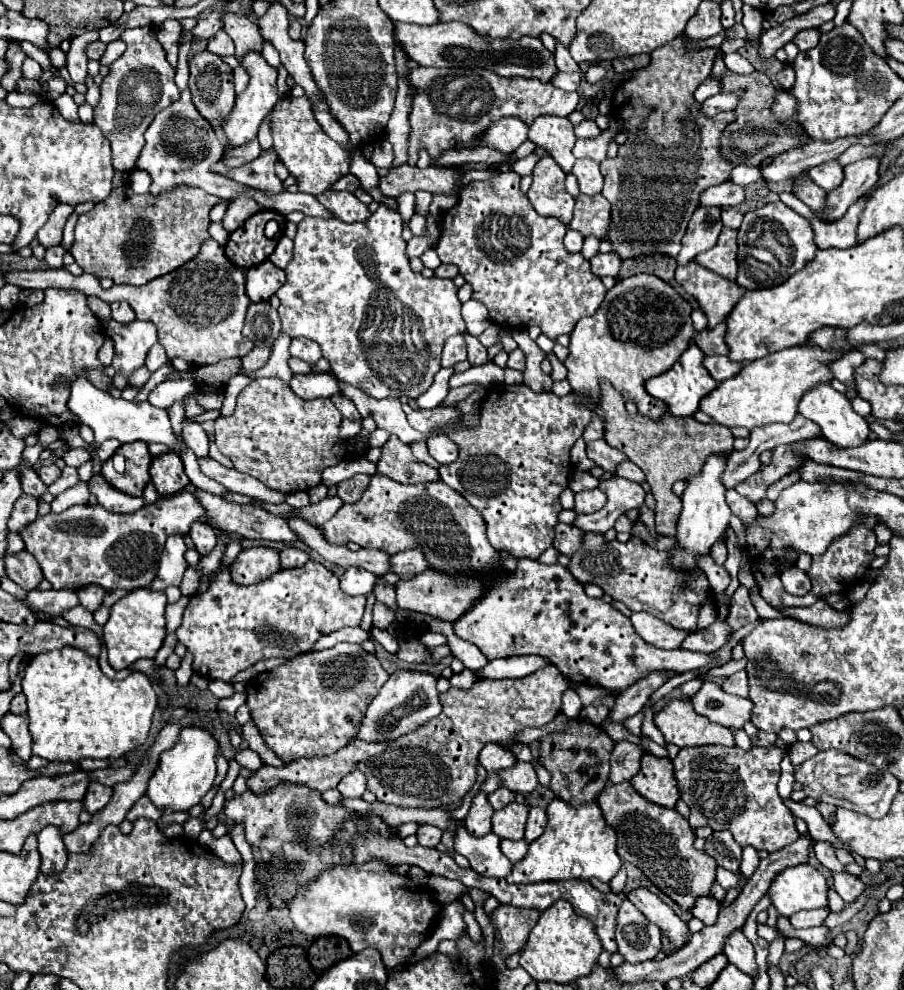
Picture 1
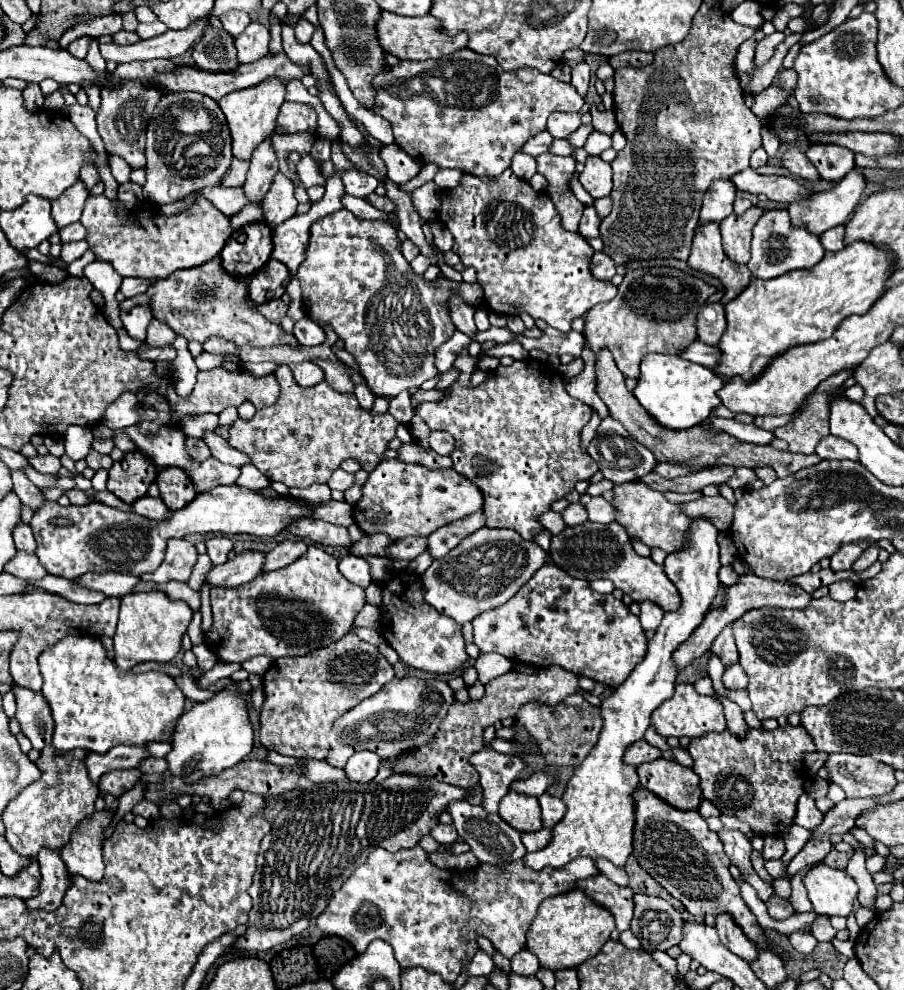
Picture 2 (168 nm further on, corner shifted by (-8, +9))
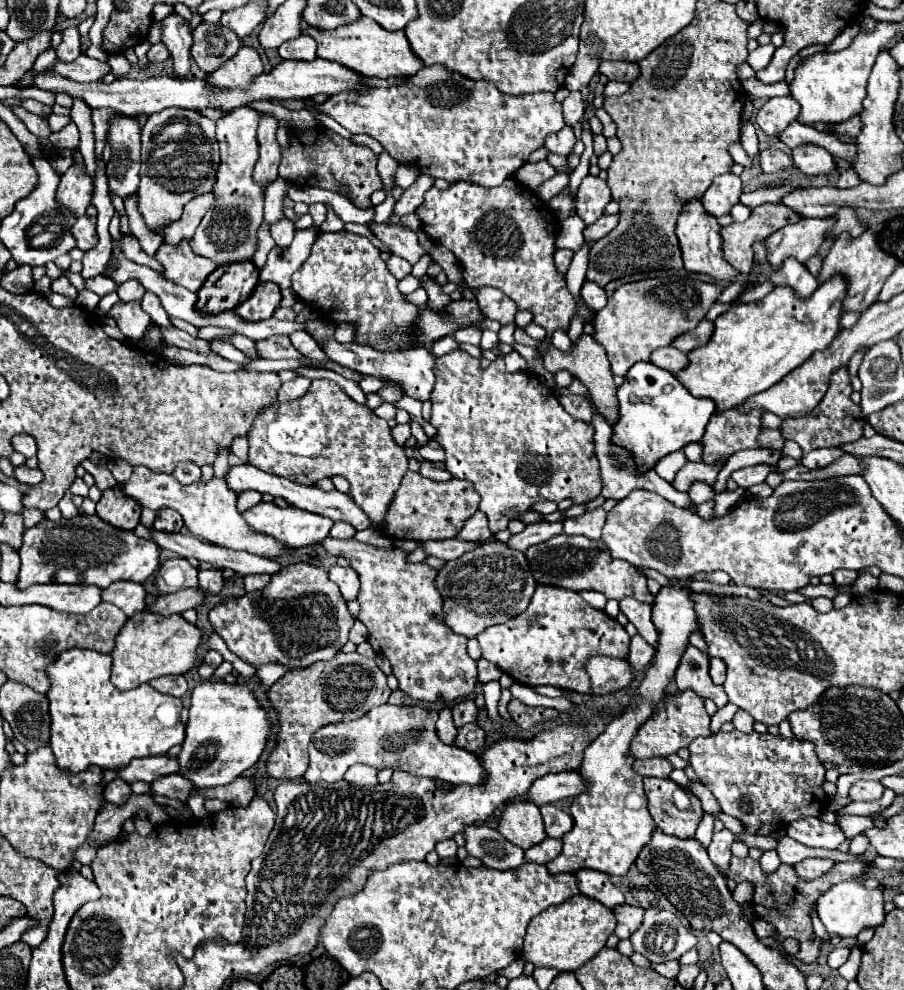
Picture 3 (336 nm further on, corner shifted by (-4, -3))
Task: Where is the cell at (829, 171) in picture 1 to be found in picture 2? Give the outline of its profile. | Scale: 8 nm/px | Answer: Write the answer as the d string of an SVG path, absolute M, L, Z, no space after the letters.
M812 144L806 150L806 156L824 180L840 180L854 168L854 152L842 146Z

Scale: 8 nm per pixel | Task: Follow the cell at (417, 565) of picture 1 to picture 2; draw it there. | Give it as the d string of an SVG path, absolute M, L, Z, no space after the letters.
M482 510L472 512L472 514L468 514L468 516L464 516L464 518L456 520L456 522L446 524L446 526L438 528L434 534L430 534L430 538L428 538L428 540L430 540L428 552L430 552L434 558L446 556L446 552L450 552L452 548L456 548L458 542L460 542L466 534L470 534L470 532L482 528L484 524L486 524L486 516L484 516Z

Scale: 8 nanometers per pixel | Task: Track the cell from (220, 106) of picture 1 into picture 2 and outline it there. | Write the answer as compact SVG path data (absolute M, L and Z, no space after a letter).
M208 26L196 42L192 58L198 68L208 72L230 72L230 68L238 68L234 38L224 28Z

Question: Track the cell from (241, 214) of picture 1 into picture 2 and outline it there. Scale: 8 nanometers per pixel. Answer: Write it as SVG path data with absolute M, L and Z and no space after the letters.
M266 138L254 150L254 156L250 160L250 170L246 176L246 184L242 186L244 192L250 196L252 204L258 204L264 198L276 174L278 174L278 156L272 148L272 140Z

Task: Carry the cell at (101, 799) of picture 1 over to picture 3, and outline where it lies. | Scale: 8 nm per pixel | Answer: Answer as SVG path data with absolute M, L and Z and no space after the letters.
M120 778L112 780L112 782L106 784L106 788L104 788L104 798L106 798L106 802L116 804L116 806L118 806L118 804L124 804L130 794L132 794L130 784L124 782L124 780L120 780Z

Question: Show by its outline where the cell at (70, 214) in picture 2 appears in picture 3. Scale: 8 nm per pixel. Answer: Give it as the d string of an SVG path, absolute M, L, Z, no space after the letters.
M70 166L60 180L56 200L62 208L70 208L70 212L80 218L92 202L92 190L92 178L86 174L86 170L82 166Z

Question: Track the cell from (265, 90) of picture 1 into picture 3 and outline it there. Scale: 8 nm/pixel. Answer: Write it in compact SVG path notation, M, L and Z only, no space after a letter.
M248 106L234 108L216 122L216 140L220 144L220 168L214 184L216 206L202 218L196 234L192 236L192 250L200 256L208 256L218 266L226 262L252 260L256 252L256 232L262 224L264 192L252 180L252 170L258 160L256 130L262 112Z

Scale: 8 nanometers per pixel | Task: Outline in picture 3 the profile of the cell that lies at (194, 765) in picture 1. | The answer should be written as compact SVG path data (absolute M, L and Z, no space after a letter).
M200 684L192 692L190 718L186 722L186 738L176 756L180 776L188 778L196 788L212 788L230 784L244 770L252 768L266 744L270 724L258 700L246 686L238 684Z

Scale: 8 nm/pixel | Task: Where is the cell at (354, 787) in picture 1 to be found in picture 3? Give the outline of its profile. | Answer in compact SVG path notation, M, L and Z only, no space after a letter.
M356 764L356 766L348 768L344 780L350 782L350 784L358 784L358 786L376 786L378 784L376 774L378 774L376 768L370 768L370 766L364 766L364 764Z

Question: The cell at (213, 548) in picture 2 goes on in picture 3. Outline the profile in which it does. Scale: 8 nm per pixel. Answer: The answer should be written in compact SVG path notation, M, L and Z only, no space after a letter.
M216 568L200 570L200 588L206 594L218 594L222 590L222 584L224 584L222 570L216 570Z

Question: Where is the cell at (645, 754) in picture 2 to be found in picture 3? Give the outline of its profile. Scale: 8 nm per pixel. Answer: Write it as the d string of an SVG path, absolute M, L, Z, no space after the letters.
M646 758L646 760L634 760L634 770L640 776L656 776L656 778L668 778L668 774L674 770L672 764L666 758Z

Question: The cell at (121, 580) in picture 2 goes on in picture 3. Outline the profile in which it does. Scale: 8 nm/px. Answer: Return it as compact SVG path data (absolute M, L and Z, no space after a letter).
M114 582L110 588L102 590L102 600L118 606L126 616L132 616L136 610L146 608L146 590L142 584L136 582Z

